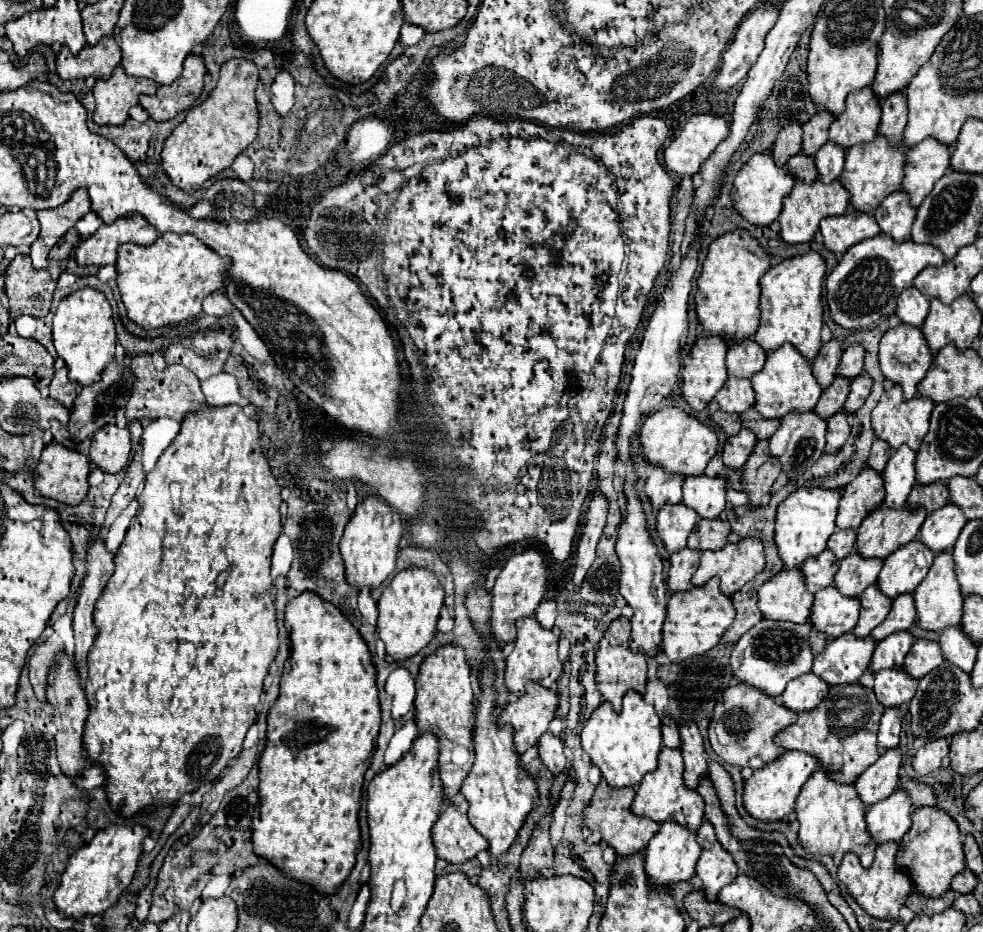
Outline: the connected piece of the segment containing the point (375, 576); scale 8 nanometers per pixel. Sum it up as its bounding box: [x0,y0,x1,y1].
[340,495,404,589]

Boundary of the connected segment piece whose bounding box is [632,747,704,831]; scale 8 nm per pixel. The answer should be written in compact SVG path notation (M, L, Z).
M664 747L658 757L658 767L652 773L646 773L642 783L638 785L632 811L636 815L650 817L658 823L674 817L680 825L688 827L690 831L696 831L700 827L700 821L704 819L704 799L696 789L684 789L682 771L684 771L684 763L680 757L680 749Z

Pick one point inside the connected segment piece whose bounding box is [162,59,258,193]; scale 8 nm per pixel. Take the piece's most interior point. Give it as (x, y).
(214, 133)

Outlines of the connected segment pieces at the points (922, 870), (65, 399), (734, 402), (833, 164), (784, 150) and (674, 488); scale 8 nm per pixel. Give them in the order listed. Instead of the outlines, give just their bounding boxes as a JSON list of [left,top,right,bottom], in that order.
[[898,807,966,897],[50,369,80,407],[716,377,756,413],[816,141,846,183],[772,123,802,165],[644,465,684,509]]

